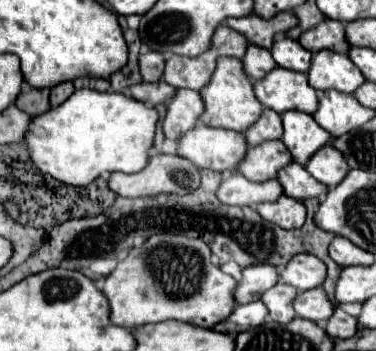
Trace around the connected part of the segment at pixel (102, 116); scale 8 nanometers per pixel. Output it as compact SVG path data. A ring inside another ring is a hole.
M76 90L64 104L52 108L44 116L36 116L26 134L26 146L32 162L46 174L70 186L88 186L102 172L126 172L134 174L146 168L148 150L154 144L154 130L158 124L158 110L146 106L134 98L124 96L122 92L96 92L96 90Z

